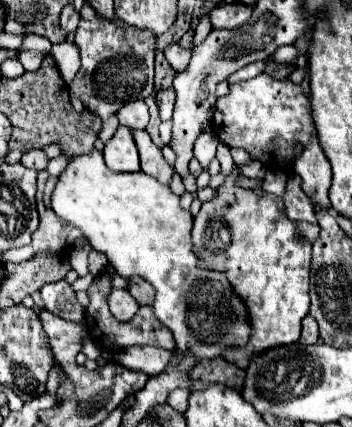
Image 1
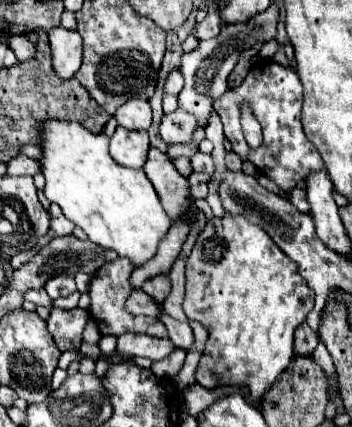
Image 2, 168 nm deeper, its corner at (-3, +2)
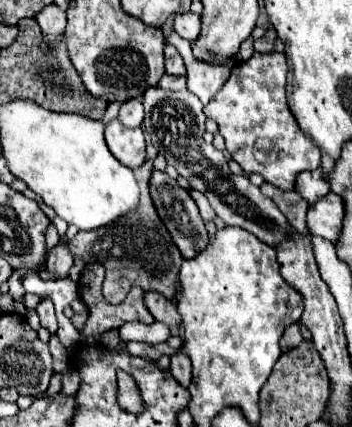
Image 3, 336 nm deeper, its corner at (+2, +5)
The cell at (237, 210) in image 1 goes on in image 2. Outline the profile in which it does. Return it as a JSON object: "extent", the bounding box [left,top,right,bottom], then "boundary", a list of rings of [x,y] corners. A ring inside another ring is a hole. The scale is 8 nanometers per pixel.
{"extent":[184,212,314,402],"boundary":[[[224,212],[222,218],[214,216],[198,234],[198,240],[186,260],[184,312],[188,318],[202,322],[210,332],[196,370],[196,380],[206,388],[216,388],[220,384],[248,386],[252,402],[260,402],[266,386],[272,386],[290,364],[294,354],[292,334],[306,320],[312,308],[314,290],[298,274],[296,262],[292,262],[260,226],[248,222],[242,214]]]}

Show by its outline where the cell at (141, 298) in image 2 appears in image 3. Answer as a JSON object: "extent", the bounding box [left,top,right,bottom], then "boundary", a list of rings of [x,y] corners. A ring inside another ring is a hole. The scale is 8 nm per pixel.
{"extent":[145,291,181,327],"boundary":[[[147,291],[147,293],[145,293],[145,305],[149,307],[151,315],[153,315],[157,321],[167,323],[169,327],[179,327],[179,325],[181,325],[181,315],[179,315],[177,307],[175,307],[169,299],[165,299],[161,293]]]}

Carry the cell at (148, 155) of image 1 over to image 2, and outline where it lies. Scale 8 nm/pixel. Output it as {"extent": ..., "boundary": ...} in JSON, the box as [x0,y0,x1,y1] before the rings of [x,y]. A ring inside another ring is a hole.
{"extent":[144,146,190,220],"boundary":[[[154,146],[148,152],[144,172],[146,172],[148,180],[154,184],[168,216],[172,220],[178,220],[178,214],[182,214],[182,210],[186,210],[186,204],[188,204],[186,198],[190,196],[186,178],[180,176],[180,172],[170,162],[170,158]]]}

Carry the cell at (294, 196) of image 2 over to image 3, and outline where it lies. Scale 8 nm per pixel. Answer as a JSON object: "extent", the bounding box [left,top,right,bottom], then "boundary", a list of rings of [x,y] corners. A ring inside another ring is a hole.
{"extent":[295,167,329,203],"boundary":[[[321,167],[315,169],[315,171],[301,171],[297,175],[297,185],[295,185],[295,191],[307,199],[309,203],[315,203],[317,199],[325,197],[325,193],[329,193],[329,185],[323,177],[323,171]]]}

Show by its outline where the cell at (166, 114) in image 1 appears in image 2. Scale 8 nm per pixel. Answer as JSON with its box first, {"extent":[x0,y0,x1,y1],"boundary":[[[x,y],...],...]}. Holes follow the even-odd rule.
{"extent":[164,68,182,94],"boundary":[[[176,68],[176,70],[172,70],[170,74],[168,74],[168,80],[166,80],[166,84],[164,84],[164,94],[180,94],[180,90],[182,90],[182,74],[180,74],[180,70]]]}

